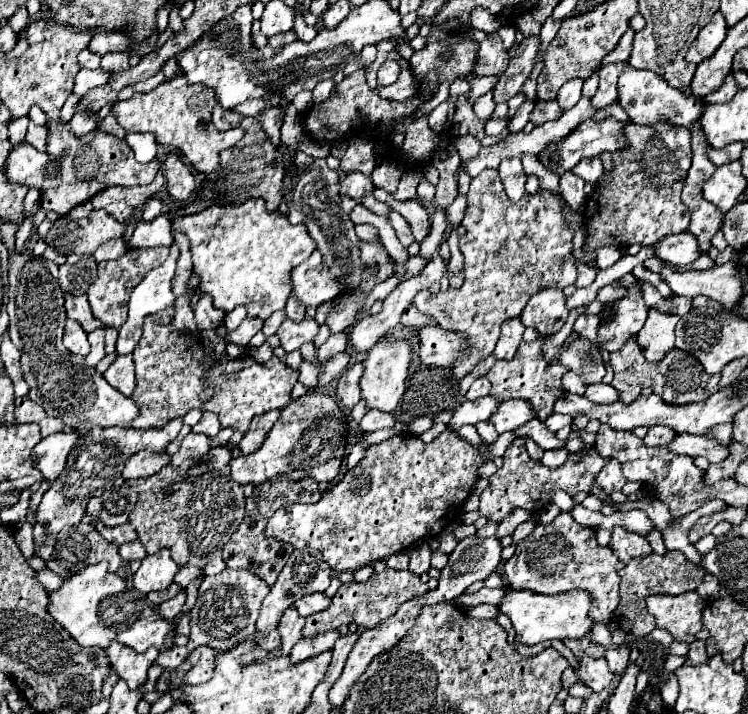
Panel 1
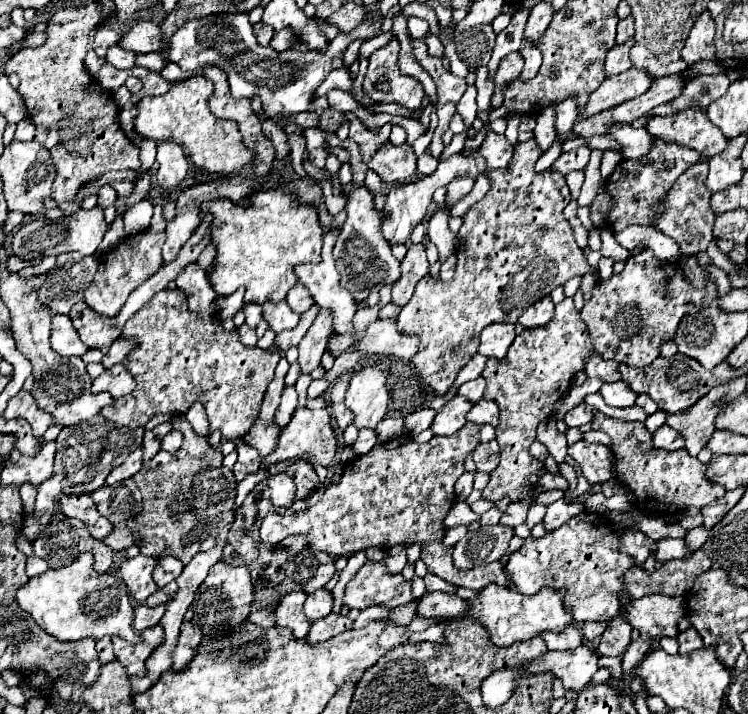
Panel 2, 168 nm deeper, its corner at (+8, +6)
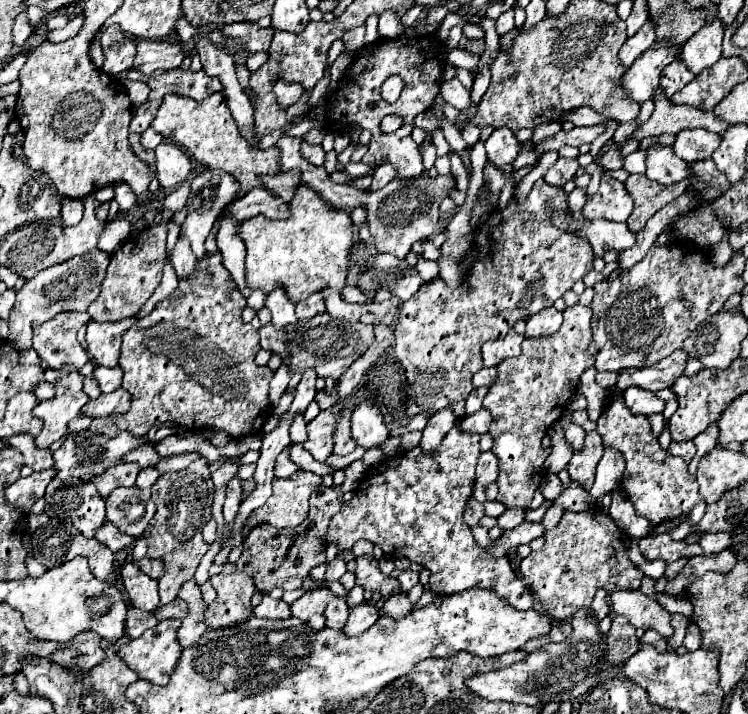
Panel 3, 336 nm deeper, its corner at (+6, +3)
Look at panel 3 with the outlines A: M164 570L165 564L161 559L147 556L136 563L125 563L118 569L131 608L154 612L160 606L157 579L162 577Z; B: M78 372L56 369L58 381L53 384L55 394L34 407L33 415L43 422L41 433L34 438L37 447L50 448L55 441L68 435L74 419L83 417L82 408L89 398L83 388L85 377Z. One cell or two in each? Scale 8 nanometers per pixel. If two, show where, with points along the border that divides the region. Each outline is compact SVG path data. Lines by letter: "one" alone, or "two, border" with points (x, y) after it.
A: two, border (135, 564), (146, 573), (156, 580)
B: one

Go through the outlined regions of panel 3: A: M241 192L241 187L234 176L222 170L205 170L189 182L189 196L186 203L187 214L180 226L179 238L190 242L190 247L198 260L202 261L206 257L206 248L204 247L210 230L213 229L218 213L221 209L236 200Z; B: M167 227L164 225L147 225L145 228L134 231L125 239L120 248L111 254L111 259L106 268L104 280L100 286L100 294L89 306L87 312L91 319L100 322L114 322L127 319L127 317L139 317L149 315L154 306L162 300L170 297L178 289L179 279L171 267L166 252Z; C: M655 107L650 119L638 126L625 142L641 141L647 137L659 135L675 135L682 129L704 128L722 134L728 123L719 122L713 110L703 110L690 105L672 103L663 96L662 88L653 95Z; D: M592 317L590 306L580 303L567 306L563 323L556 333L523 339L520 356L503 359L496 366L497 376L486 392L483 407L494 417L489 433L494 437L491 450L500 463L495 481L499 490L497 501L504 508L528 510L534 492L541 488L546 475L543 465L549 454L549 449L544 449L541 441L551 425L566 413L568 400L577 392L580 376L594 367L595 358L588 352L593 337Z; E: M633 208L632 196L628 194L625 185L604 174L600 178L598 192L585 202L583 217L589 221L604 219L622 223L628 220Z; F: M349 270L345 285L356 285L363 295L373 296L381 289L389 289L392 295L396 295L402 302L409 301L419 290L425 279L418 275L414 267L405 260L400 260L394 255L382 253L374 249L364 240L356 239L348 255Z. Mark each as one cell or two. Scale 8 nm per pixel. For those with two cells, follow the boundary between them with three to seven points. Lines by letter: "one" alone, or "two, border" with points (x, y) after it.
A: one
B: two, border (166, 256), (162, 263), (162, 274), (159, 283), (135, 315)
C: one
D: one
E: one
F: one

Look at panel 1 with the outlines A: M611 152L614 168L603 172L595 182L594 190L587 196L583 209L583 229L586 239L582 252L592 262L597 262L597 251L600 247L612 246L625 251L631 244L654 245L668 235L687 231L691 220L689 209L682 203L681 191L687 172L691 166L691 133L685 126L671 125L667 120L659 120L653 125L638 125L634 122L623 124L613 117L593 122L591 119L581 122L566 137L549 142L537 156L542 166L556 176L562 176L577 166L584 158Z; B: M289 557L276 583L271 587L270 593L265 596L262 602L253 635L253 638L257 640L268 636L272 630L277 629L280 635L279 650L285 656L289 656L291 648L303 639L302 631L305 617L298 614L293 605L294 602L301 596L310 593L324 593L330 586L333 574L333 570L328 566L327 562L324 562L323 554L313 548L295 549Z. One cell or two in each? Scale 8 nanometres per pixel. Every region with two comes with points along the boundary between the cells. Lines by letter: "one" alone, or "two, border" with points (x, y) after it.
A: two, border (623, 124), (621, 131), (625, 145), (611, 153)
B: two, border (292, 605), (281, 614), (277, 621), (277, 628)

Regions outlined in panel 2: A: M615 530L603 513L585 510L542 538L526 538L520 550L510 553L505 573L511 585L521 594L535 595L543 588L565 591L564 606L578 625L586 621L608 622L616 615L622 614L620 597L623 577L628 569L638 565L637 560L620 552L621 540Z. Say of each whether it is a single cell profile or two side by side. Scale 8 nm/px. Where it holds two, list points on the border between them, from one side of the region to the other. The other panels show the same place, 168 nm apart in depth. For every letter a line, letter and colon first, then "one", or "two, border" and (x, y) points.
A: one

